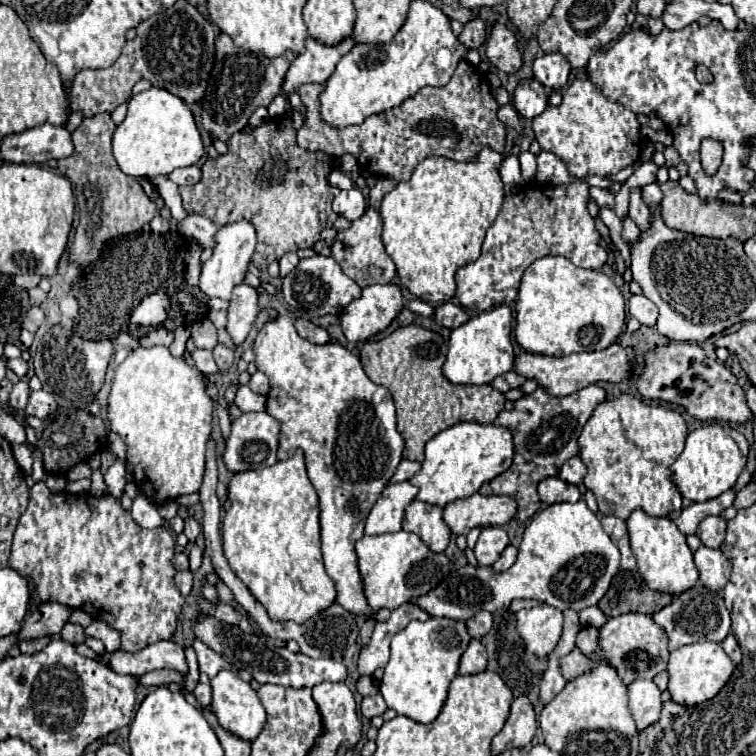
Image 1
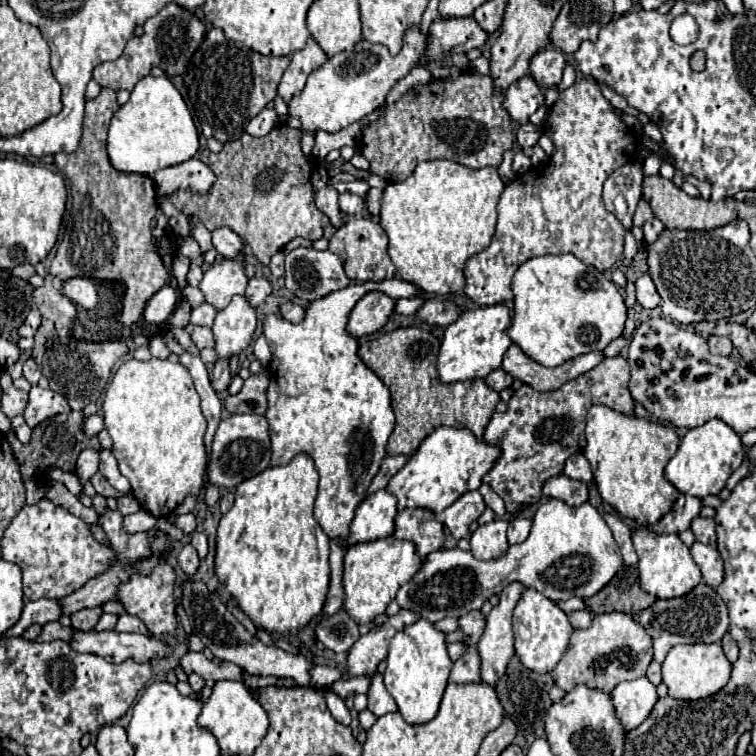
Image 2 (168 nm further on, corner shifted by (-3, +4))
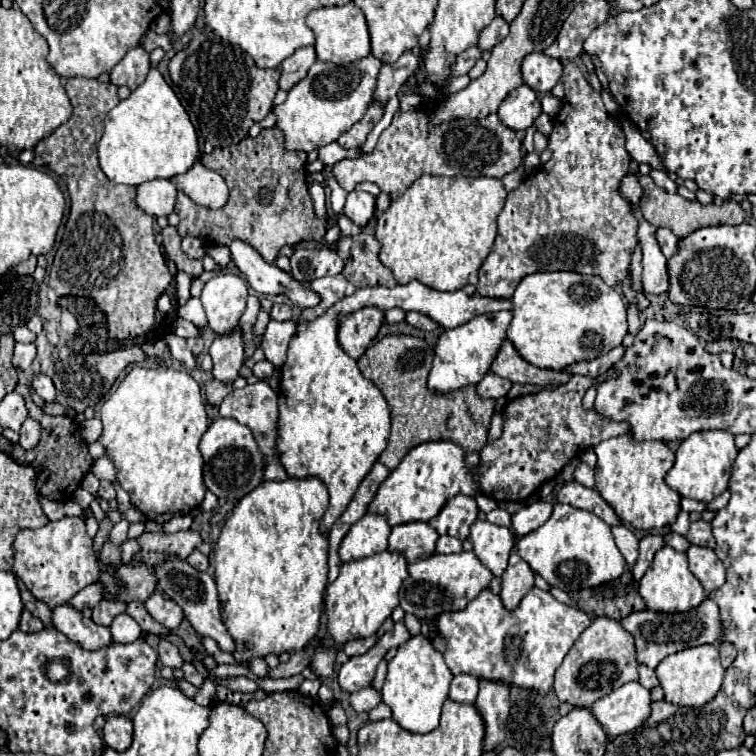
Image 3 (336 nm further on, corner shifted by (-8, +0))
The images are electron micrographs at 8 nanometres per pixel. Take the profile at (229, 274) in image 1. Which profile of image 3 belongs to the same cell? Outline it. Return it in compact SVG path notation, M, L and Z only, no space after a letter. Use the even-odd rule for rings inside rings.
M220 272L218 278L206 282L200 300L214 334L224 334L240 320L246 308L246 298L248 284L232 272Z

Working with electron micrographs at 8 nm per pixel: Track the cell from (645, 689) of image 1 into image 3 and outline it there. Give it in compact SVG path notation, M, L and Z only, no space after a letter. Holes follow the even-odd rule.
M628 682L612 694L600 698L600 702L594 702L592 712L610 738L616 738L640 728L650 716L650 706L650 690L640 682Z

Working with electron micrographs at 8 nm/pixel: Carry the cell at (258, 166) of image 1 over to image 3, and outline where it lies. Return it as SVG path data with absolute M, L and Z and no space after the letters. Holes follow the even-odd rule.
M280 128L262 130L256 138L248 136L236 146L214 148L212 154L202 154L200 162L222 174L230 188L230 198L222 210L210 210L198 206L178 191L176 214L180 216L180 236L204 234L210 244L220 246L228 246L228 242L240 238L270 264L286 244L324 238L326 228L314 214L306 188L306 154L302 150L288 150L284 146L284 134Z

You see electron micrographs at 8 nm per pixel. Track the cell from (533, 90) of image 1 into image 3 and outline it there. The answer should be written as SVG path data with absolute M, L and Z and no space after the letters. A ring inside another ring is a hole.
M526 84L512 90L498 108L498 116L500 116L502 124L506 124L512 130L530 128L540 114L542 114L540 98Z

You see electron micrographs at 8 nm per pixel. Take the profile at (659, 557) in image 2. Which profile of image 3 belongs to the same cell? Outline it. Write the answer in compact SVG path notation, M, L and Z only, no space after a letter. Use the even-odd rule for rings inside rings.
M664 546L656 552L650 568L646 570L646 574L640 580L640 596L644 598L644 602L650 610L672 614L672 612L686 612L690 608L696 608L706 598L706 592L704 592L700 580L690 572L686 554L678 552L670 546Z

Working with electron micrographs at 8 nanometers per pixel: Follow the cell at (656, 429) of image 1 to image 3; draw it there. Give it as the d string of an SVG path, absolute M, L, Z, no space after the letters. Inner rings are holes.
M626 432L600 442L594 452L598 456L596 490L626 524L636 530L662 530L676 520L680 512L680 494L664 482L676 456L664 440L636 442L634 436Z

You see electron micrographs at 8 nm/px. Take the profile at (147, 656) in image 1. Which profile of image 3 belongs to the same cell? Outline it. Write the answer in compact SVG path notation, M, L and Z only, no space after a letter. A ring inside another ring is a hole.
M68 604L54 608L52 622L66 638L84 650L100 650L114 644L108 628L94 624L90 618L84 618L82 612L74 610Z

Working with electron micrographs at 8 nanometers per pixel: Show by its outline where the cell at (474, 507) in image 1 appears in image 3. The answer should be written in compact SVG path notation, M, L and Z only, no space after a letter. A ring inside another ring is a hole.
M458 494L450 498L442 512L430 520L430 526L436 528L438 520L438 534L454 536L458 540L466 540L470 536L470 526L478 520L478 506L472 496Z

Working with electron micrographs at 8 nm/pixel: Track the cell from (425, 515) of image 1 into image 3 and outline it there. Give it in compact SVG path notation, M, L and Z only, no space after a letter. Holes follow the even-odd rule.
M406 522L392 528L388 550L400 550L408 562L416 562L434 554L438 532L428 522Z

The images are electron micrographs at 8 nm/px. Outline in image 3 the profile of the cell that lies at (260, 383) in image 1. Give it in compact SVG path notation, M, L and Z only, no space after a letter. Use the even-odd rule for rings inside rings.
M256 382L256 384L246 384L242 390L232 390L220 404L220 414L224 418L234 418L236 422L248 426L254 432L254 438L264 450L264 456L268 458L268 466L264 468L264 480L284 480L288 474L284 468L278 464L276 450L274 450L274 440L276 440L276 420L278 420L278 406L276 406L278 394L266 384L266 382Z

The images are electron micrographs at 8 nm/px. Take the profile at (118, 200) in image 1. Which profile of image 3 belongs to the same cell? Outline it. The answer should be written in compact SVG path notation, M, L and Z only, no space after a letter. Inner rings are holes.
M70 78L66 84L66 92L68 92L68 98L74 106L74 112L70 116L70 120L62 126L58 126L48 138L44 138L42 142L36 144L36 156L34 156L34 164L36 166L48 166L52 172L56 172L58 176L64 176L64 182L66 182L66 188L68 188L68 194L70 194L70 216L68 216L68 222L66 222L66 228L64 228L64 236L62 236L62 242L56 250L56 256L54 256L54 264L52 264L52 270L50 270L50 278L48 278L48 284L50 288L54 288L58 292L58 296L86 296L86 298L92 298L96 302L96 306L106 314L108 318L108 334L110 338L114 340L132 340L136 336L142 336L146 334L152 326L154 326L154 318L156 318L156 300L160 294L166 292L166 288L170 286L172 282L172 274L166 266L166 260L162 256L162 248L156 244L154 240L154 218L150 214L146 214L138 204L136 204L136 186L126 186L126 184L116 184L112 182L102 170L100 170L100 162L98 162L98 142L102 138L102 132L104 132L104 118L106 114L120 102L118 98L118 88L114 84L100 84L98 80L88 80L88 78Z

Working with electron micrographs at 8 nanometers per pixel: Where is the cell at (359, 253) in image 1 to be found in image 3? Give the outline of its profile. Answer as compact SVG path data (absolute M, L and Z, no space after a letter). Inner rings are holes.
M360 232L358 236L344 236L338 242L338 254L344 258L344 270L342 274L356 286L396 286L394 274L380 262L380 242L368 234Z

